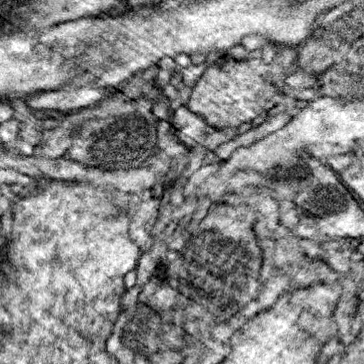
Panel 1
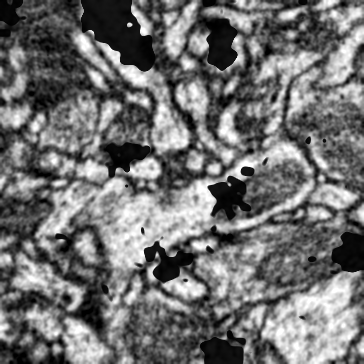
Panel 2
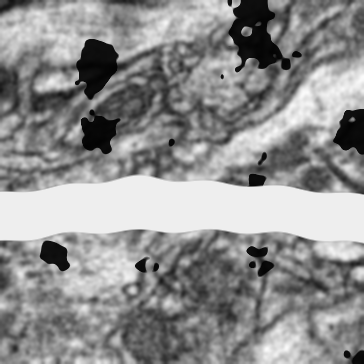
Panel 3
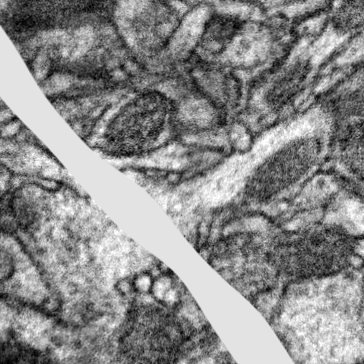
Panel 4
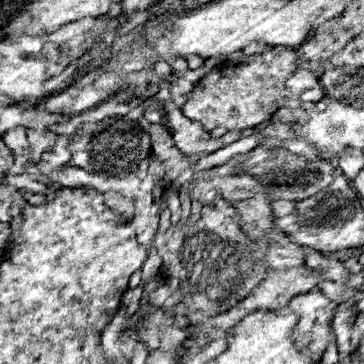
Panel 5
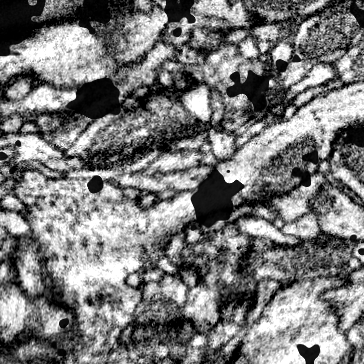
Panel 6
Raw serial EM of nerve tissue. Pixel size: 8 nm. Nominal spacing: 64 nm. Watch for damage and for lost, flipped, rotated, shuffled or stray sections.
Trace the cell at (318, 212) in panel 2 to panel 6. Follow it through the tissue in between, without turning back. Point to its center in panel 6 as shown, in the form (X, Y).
(307, 229)

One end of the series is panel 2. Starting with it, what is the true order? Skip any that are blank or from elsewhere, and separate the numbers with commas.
2, 4, 6, 3, 1, 5

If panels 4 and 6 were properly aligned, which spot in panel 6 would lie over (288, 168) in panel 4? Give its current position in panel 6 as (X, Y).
(282, 172)

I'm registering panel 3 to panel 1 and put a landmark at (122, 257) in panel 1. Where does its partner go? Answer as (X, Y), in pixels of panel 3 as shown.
(123, 272)

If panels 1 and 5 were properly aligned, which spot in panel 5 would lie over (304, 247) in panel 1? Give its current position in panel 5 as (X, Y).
(304, 255)

